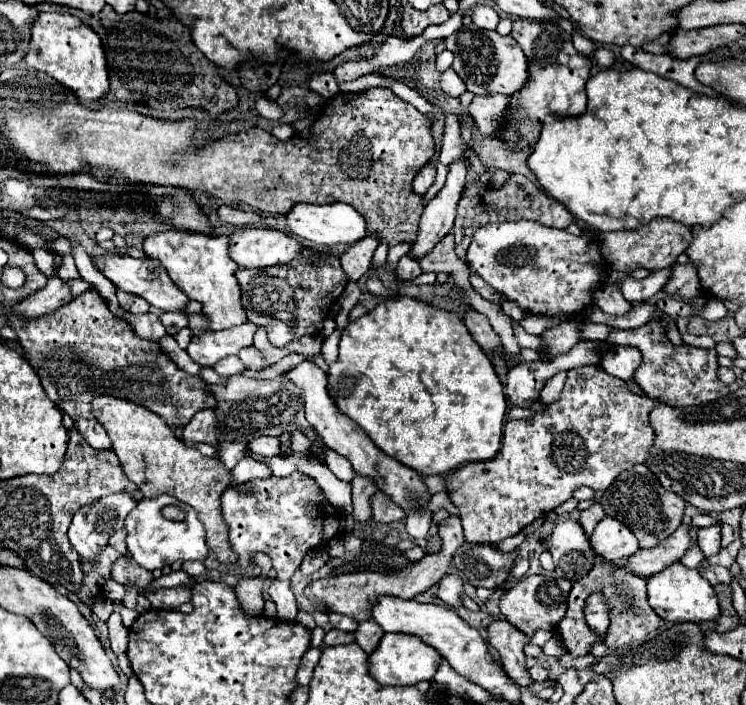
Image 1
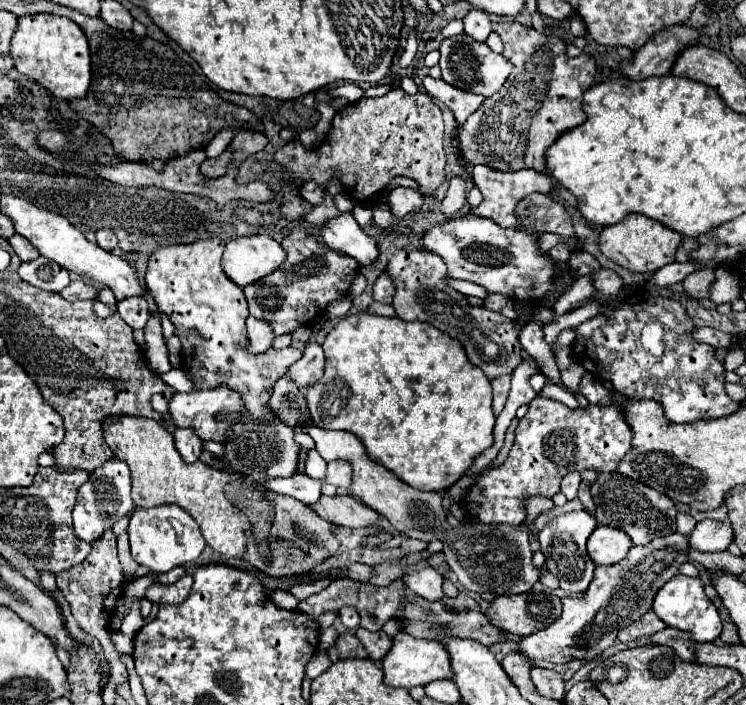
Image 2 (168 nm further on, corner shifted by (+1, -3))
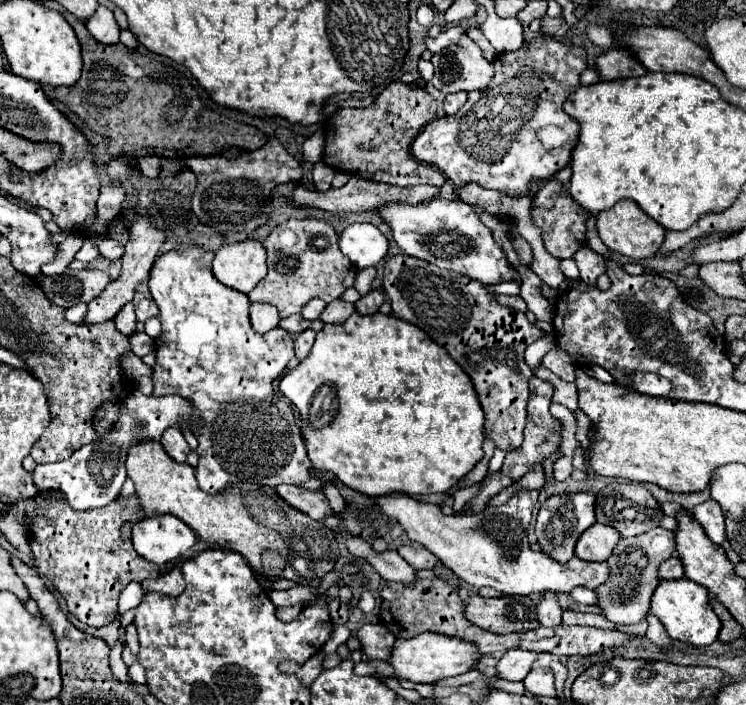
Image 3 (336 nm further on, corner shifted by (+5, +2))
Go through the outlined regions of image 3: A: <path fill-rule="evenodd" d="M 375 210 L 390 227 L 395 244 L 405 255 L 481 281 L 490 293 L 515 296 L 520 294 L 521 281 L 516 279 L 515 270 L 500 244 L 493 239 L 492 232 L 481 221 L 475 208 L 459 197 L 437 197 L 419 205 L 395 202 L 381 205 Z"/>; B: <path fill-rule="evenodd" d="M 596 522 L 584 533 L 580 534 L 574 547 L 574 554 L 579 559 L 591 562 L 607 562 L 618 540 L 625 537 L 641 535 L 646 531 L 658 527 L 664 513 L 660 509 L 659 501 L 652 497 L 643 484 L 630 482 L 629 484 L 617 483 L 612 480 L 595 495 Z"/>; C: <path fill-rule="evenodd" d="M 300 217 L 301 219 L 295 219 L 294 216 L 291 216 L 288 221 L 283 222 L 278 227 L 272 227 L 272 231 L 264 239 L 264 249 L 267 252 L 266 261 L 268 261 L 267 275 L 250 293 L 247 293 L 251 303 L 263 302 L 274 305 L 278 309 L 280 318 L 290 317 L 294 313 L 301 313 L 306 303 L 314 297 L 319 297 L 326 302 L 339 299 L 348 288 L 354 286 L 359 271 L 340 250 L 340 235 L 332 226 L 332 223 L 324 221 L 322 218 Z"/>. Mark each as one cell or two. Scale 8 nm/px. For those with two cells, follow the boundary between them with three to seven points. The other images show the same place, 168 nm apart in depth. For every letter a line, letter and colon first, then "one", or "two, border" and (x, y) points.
A: two, border (515, 279), (501, 282), (487, 286)
B: two, border (597, 523), (611, 526), (621, 537)
C: one

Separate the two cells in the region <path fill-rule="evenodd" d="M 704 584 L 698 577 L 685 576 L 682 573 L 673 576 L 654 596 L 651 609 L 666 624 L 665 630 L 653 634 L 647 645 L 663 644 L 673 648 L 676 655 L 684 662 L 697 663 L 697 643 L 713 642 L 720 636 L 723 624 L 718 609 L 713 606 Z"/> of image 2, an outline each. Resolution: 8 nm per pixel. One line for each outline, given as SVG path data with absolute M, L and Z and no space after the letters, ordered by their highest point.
M678 573L660 588L654 596L651 609L667 627L687 631L696 643L713 642L720 636L723 624L718 609L713 606L704 591L704 584L700 578Z
M666 627L665 630L653 634L647 645L663 644L669 648L673 648L676 655L684 662L697 663L696 641L692 640L691 635L687 631L678 630L676 628Z

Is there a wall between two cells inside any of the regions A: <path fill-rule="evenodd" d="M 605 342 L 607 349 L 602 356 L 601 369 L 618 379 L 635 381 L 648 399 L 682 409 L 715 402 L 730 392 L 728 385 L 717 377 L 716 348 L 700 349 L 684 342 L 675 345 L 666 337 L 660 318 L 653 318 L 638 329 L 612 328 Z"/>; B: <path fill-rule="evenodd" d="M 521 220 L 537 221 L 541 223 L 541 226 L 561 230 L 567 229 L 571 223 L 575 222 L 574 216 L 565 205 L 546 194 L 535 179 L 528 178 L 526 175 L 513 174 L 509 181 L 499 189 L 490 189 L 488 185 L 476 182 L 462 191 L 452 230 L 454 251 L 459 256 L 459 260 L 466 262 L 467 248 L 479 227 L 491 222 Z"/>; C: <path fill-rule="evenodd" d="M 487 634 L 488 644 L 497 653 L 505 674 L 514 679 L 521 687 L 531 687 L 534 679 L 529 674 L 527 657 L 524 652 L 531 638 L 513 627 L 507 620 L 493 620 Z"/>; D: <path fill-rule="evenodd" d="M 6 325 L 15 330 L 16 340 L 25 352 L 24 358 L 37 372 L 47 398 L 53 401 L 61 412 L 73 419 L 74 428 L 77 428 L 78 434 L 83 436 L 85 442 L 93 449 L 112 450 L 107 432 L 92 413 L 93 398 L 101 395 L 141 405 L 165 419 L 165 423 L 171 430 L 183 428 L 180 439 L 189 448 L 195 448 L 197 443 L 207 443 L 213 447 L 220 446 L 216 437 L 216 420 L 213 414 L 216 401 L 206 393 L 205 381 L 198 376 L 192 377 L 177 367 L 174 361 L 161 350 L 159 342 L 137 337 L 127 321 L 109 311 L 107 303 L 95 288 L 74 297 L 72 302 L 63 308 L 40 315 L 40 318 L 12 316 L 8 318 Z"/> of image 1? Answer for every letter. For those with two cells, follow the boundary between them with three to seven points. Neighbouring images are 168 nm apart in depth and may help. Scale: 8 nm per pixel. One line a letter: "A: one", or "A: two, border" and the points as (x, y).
A: two, border (607, 349), (613, 345), (633, 346), (640, 353), (640, 361), (632, 374), (634, 380)
B: one
C: one
D: two, border (212, 410), (210, 408), (199, 410), (184, 425), (184, 428)

